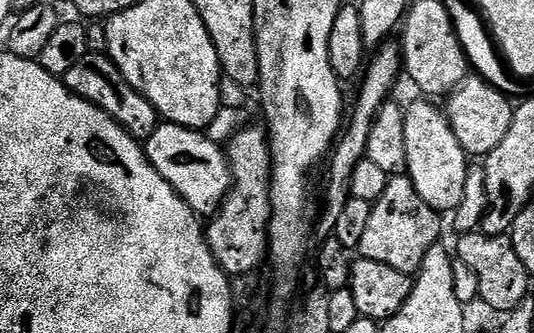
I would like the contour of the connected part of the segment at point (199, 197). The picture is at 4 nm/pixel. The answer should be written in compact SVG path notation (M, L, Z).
M162 123L146 142L146 152L148 162L156 168L158 175L162 175L162 179L166 179L166 183L170 183L170 187L174 187L177 195L201 218L211 219L216 216L220 204L226 199L228 188L232 185L232 172L228 166L227 152L221 146L219 149L210 138L204 136L208 135L199 129L187 129L181 125Z

